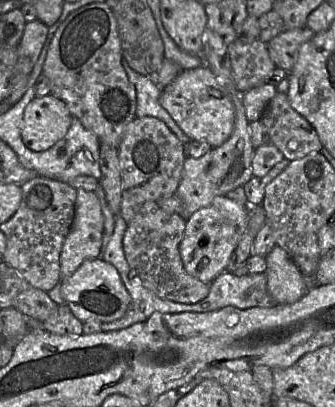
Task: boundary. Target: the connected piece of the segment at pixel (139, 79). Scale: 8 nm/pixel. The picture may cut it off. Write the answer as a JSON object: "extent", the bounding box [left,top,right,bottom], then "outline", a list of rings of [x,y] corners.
{"extent":[122,56,190,156],"outline":[[[122,56],[122,66],[136,91],[136,116],[138,118],[151,116],[166,124],[166,126],[175,134],[184,146],[186,156],[188,155],[188,144],[190,138],[180,129],[180,127],[171,118],[169,113],[161,106],[159,98],[162,88],[145,75],[133,70],[127,60]]]}

